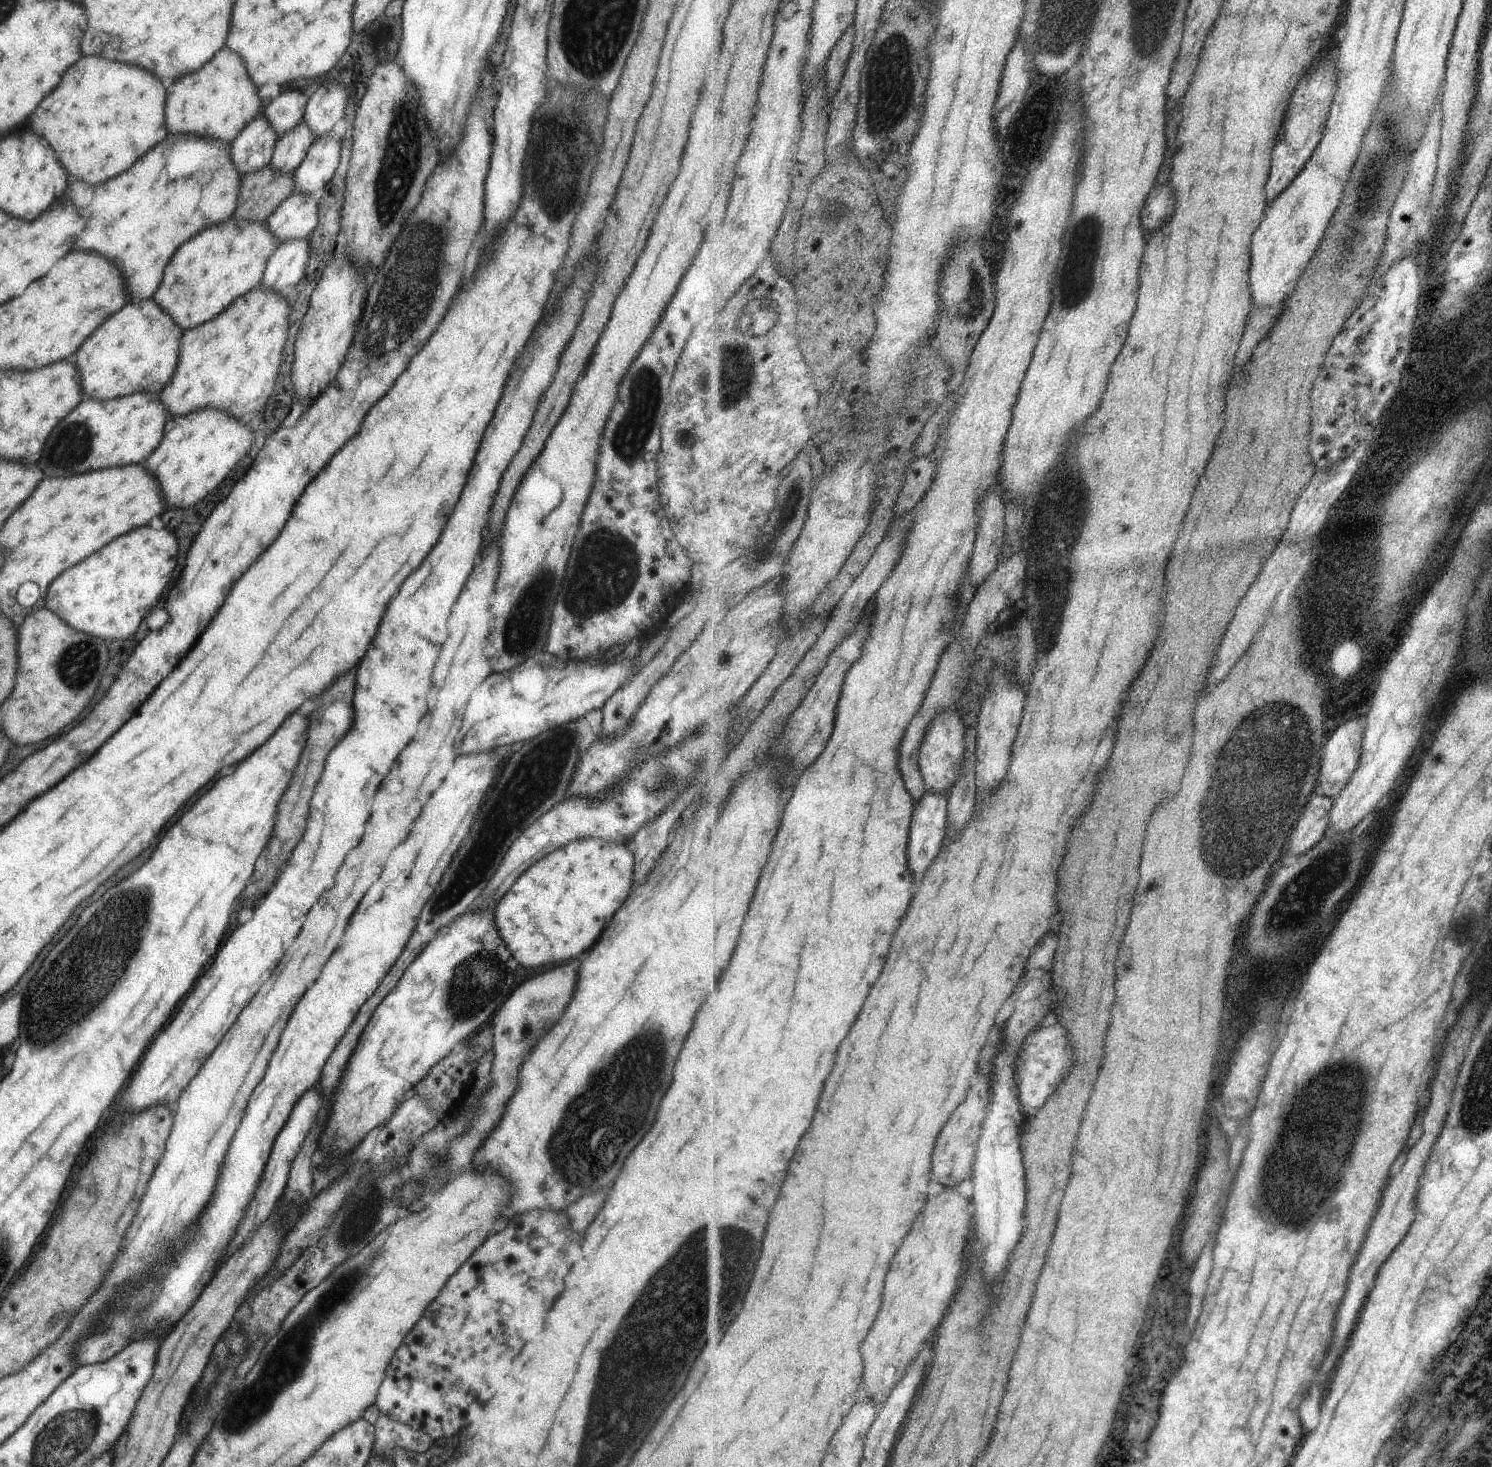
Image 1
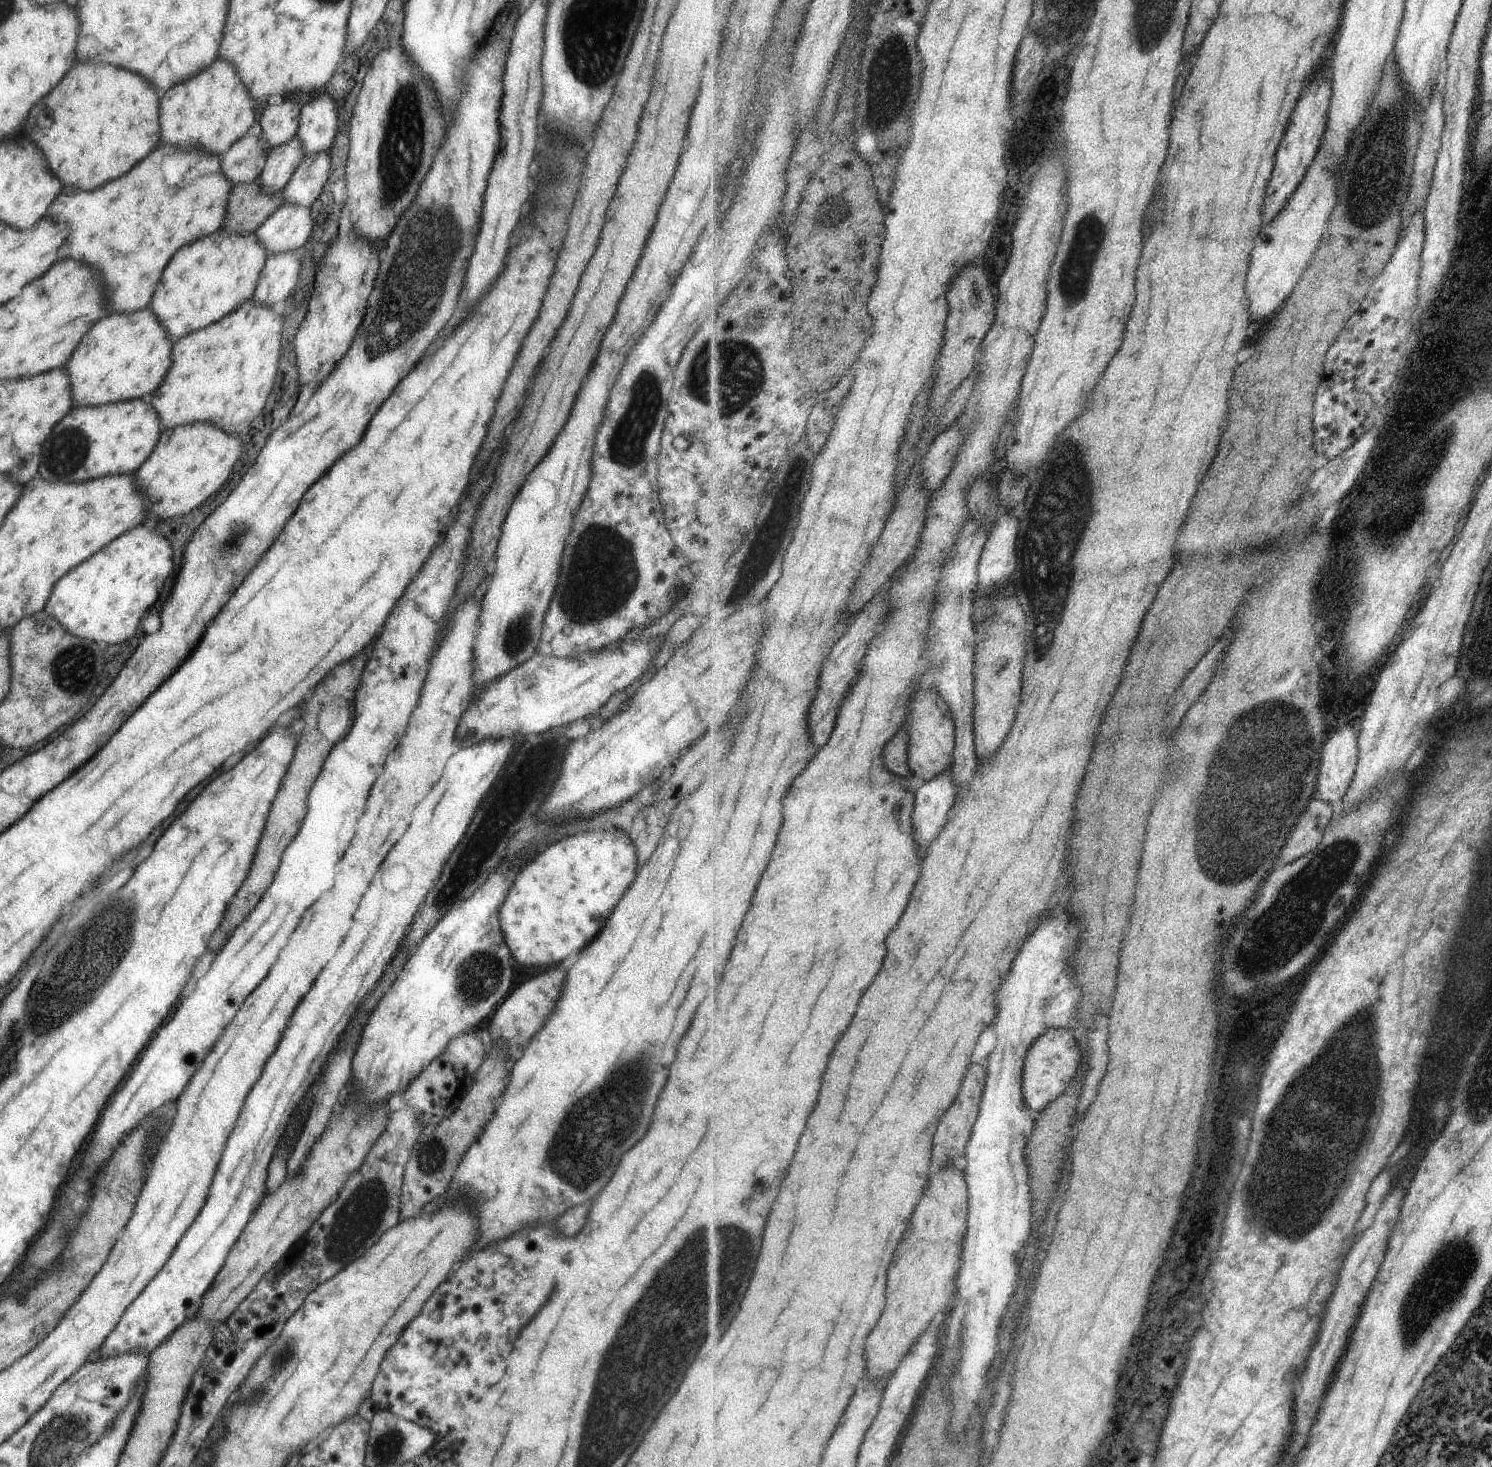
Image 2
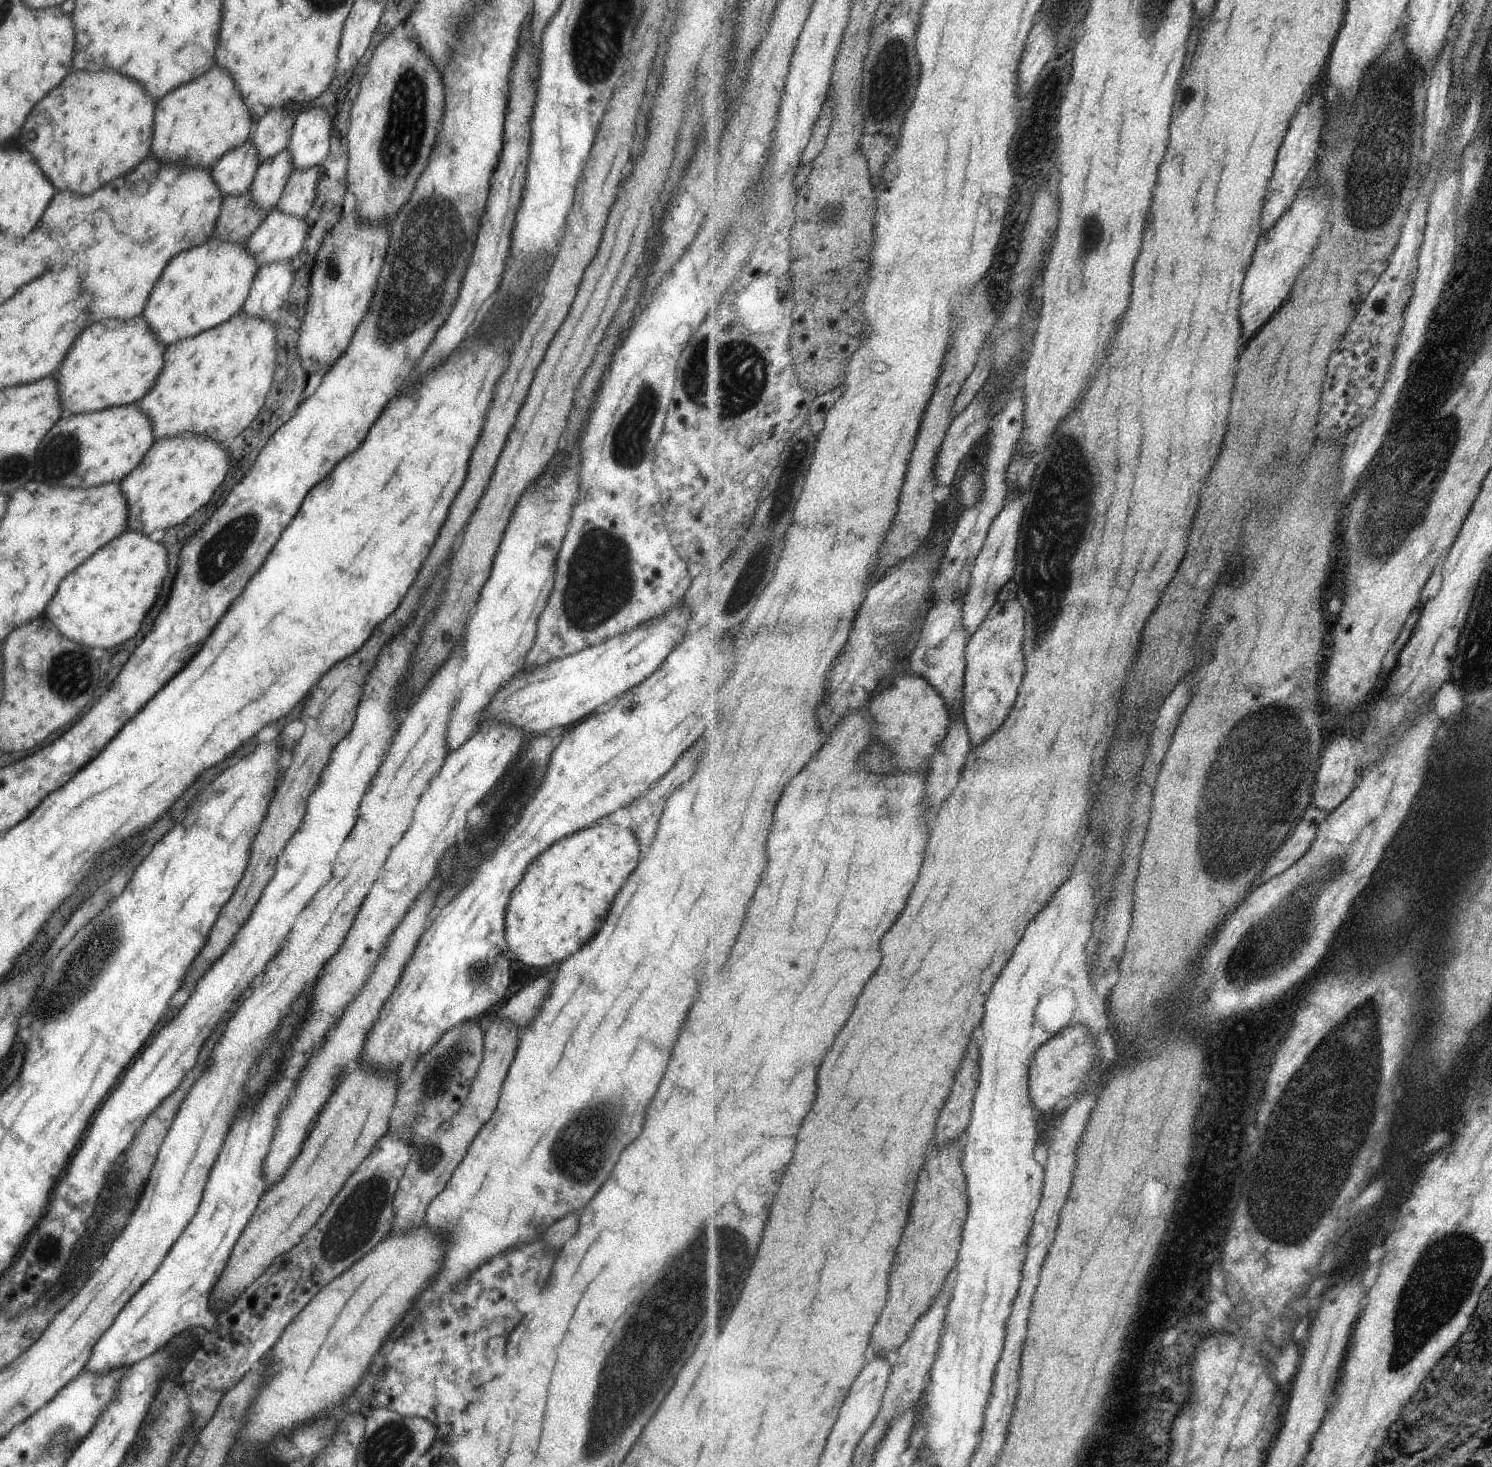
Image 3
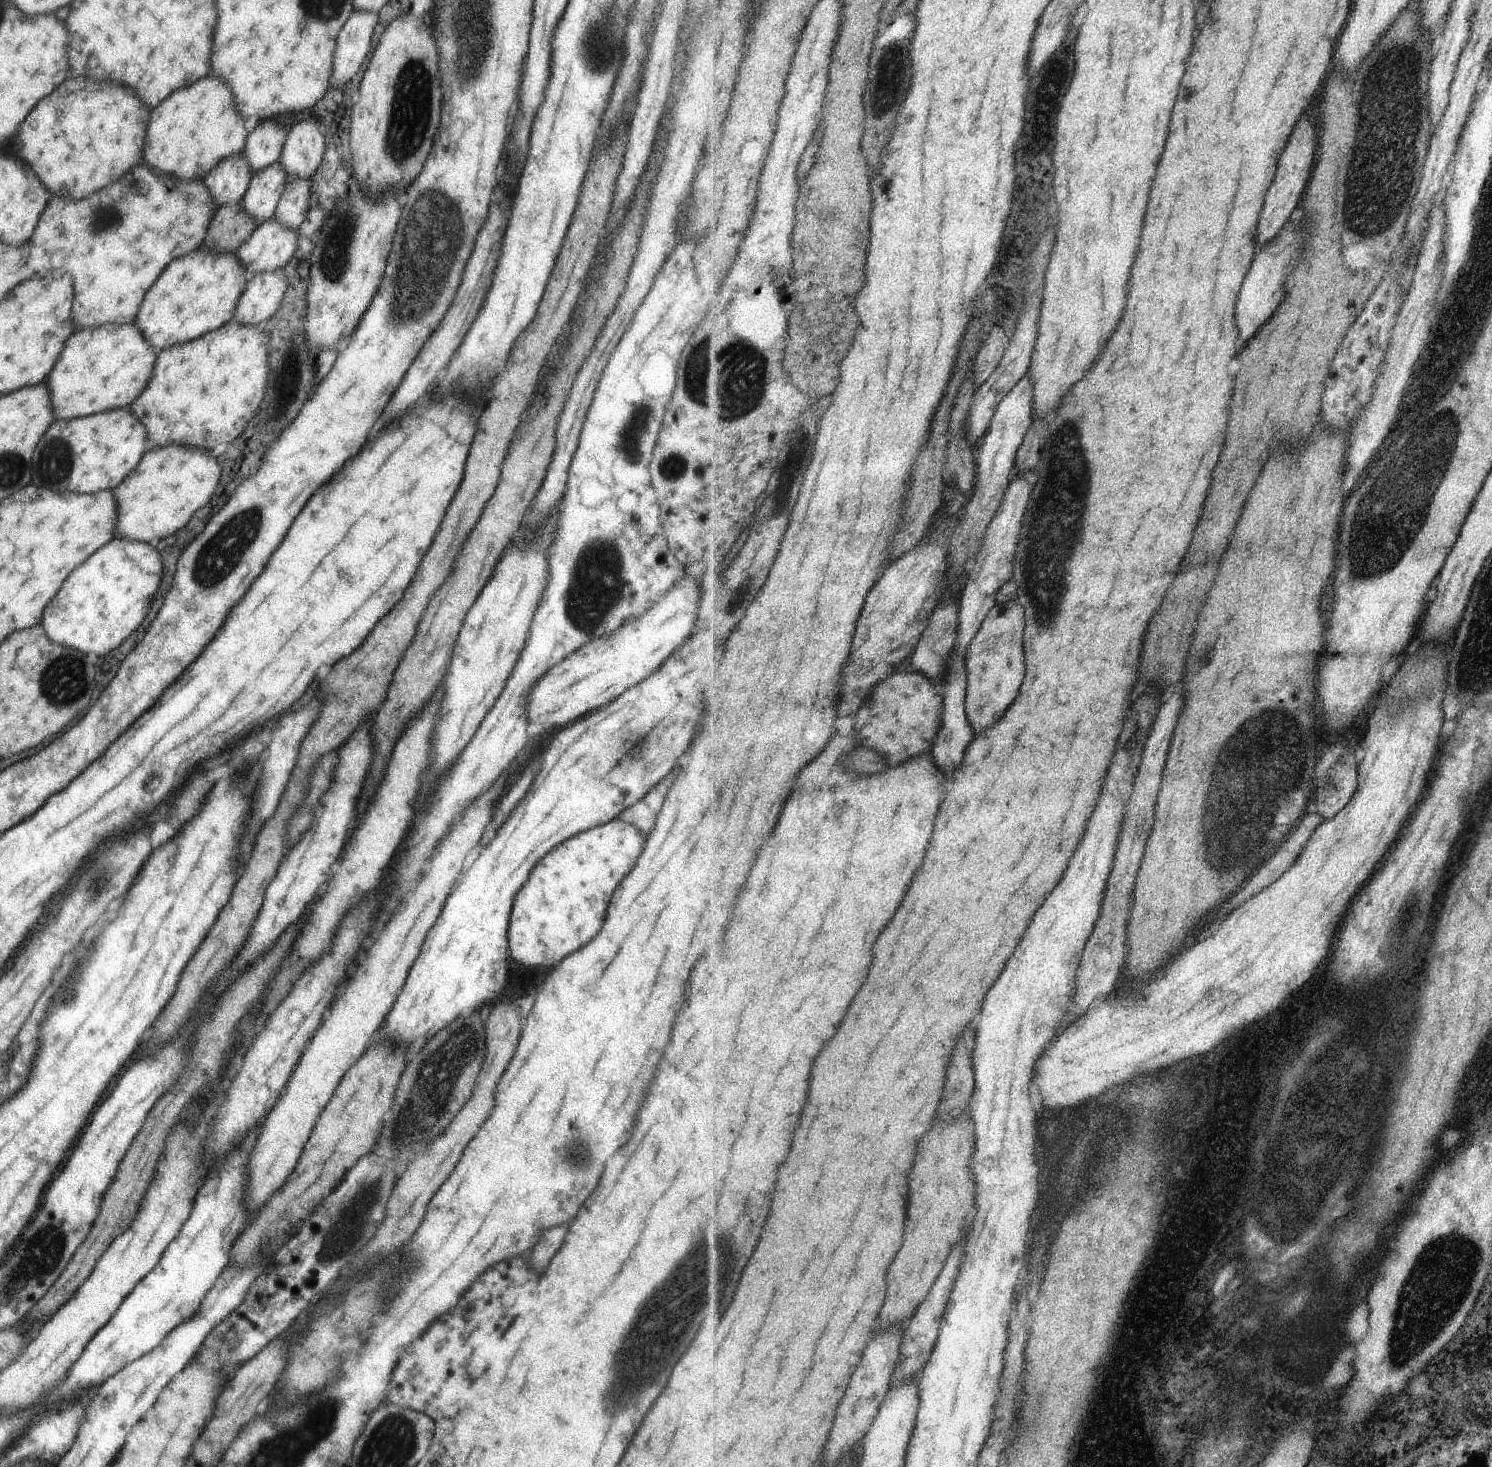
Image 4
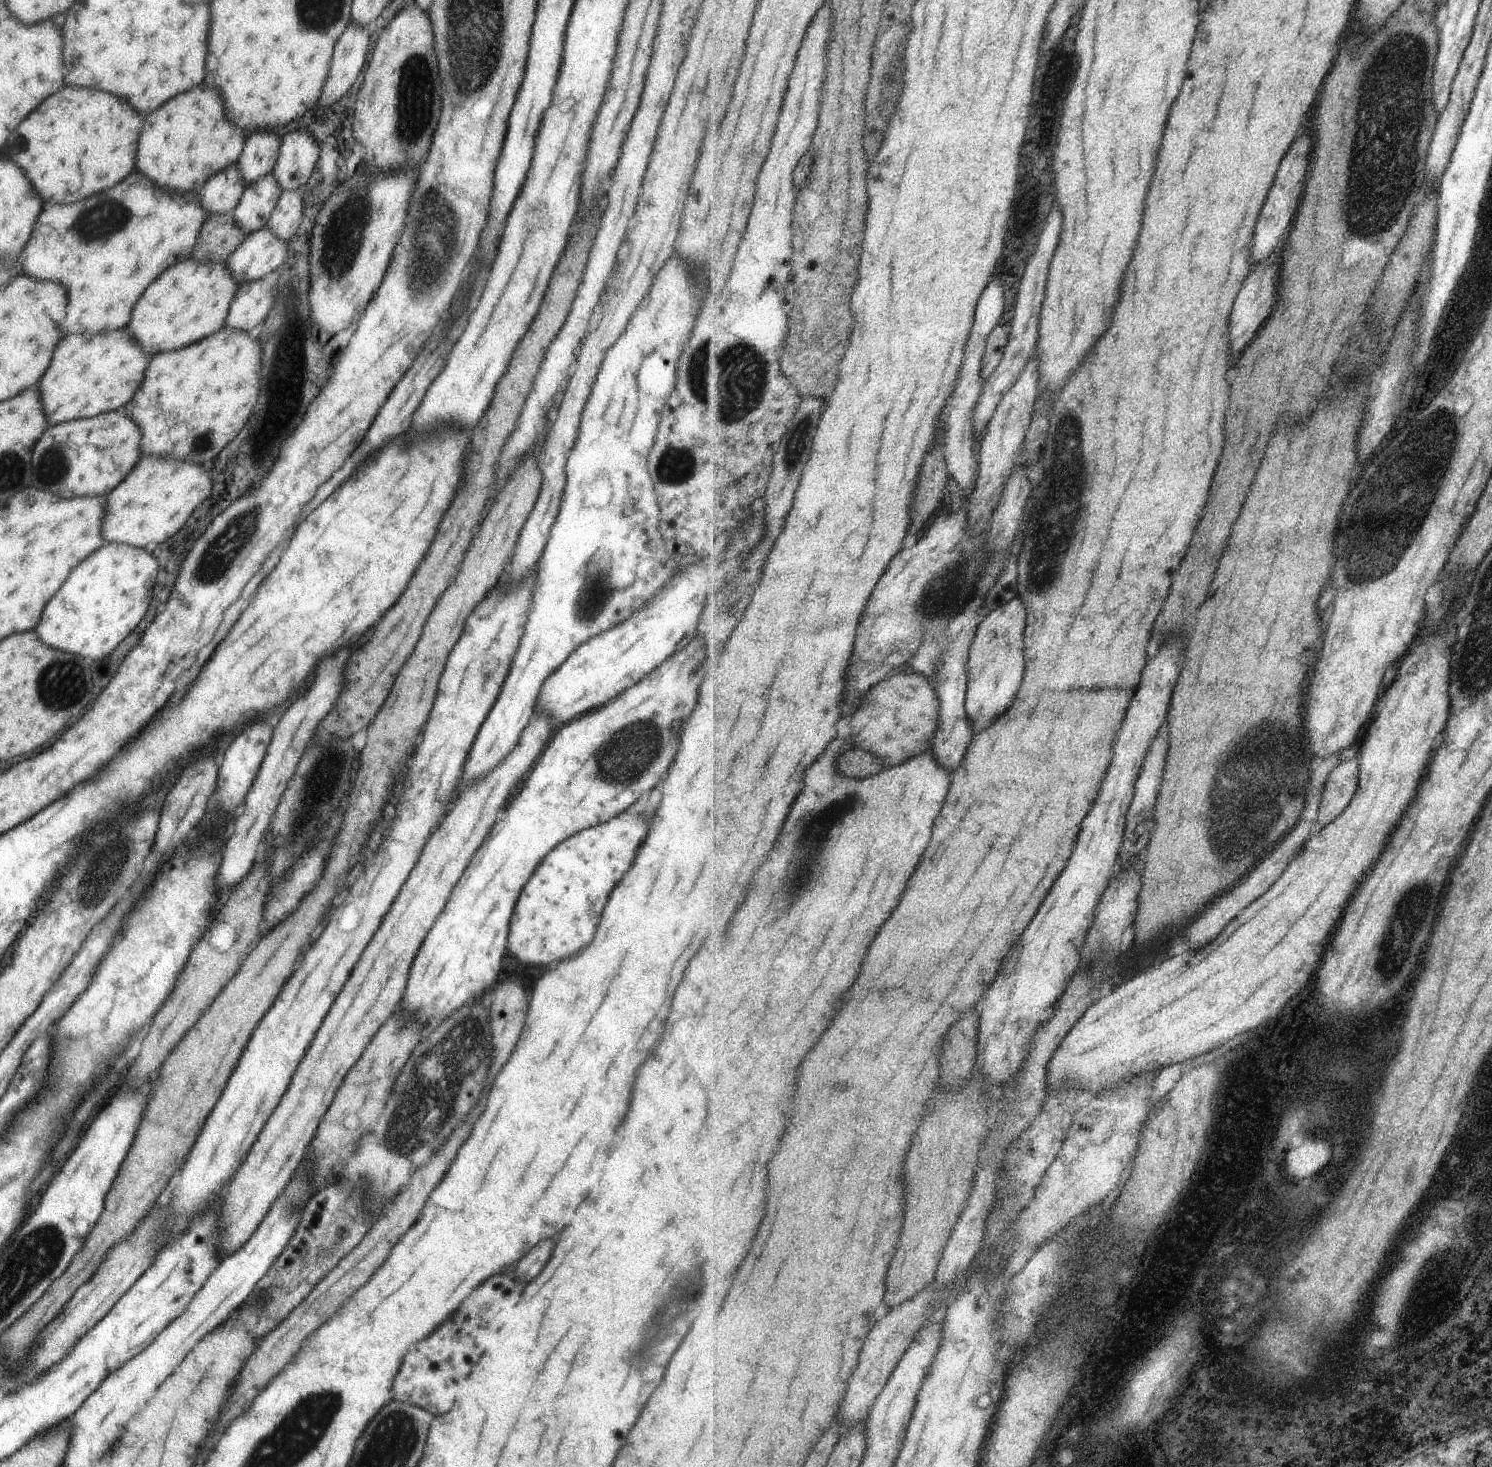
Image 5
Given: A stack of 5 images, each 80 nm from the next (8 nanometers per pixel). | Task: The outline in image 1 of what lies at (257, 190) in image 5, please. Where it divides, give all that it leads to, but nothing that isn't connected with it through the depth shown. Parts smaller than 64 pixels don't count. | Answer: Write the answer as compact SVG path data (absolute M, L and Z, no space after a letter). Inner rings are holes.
M299 120L292 129L277 138L270 156L270 169L276 173L292 173L313 141L312 132L304 120Z

